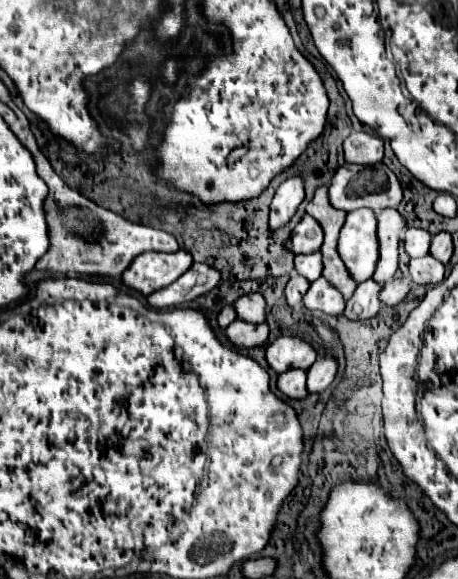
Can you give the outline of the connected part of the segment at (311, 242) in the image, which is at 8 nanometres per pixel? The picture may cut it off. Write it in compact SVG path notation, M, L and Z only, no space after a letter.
M305 213L291 233L291 251L313 253L313 251L319 251L321 243L323 243L323 229L319 227L317 219Z

